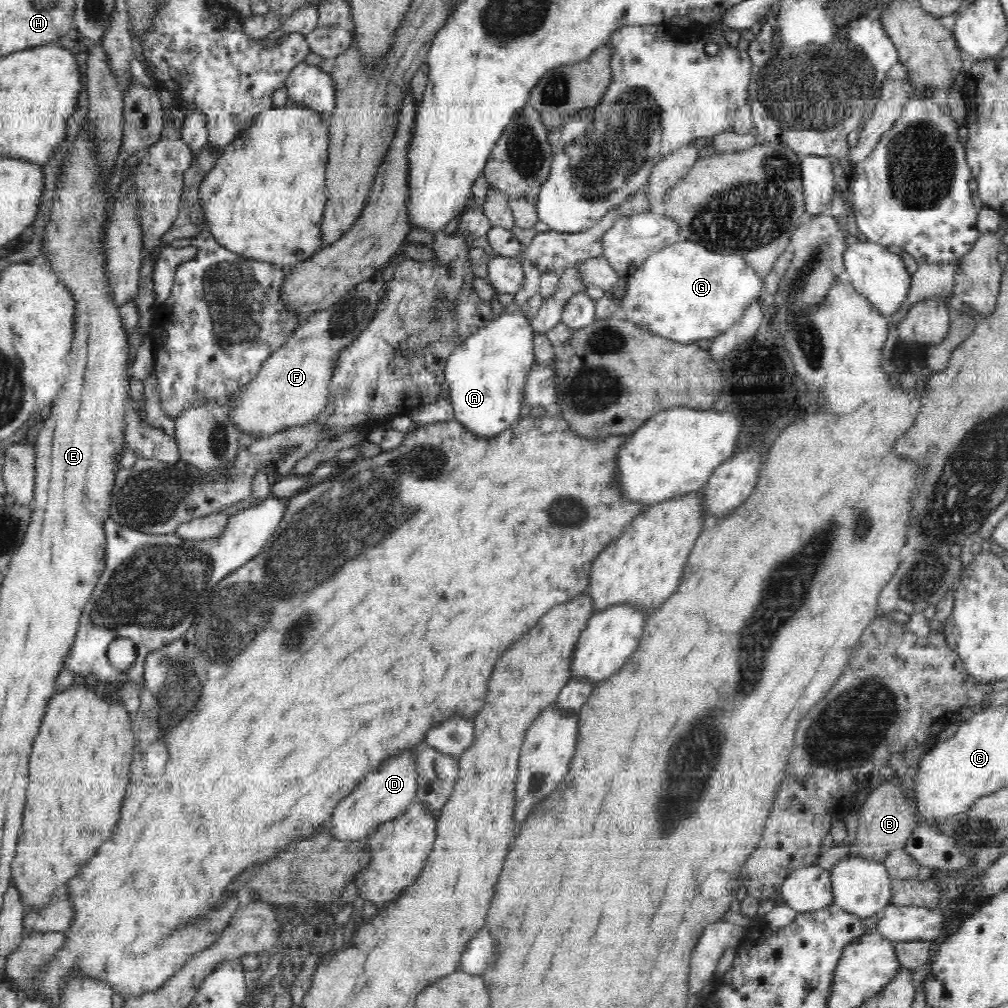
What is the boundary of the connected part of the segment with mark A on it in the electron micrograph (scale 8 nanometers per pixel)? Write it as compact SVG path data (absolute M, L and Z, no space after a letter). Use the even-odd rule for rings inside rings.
M512 307L468 336L450 354L445 364L445 382L449 384L454 419L476 436L492 438L512 427L519 417L524 383L530 366L535 364L534 336L532 325L521 309Z

